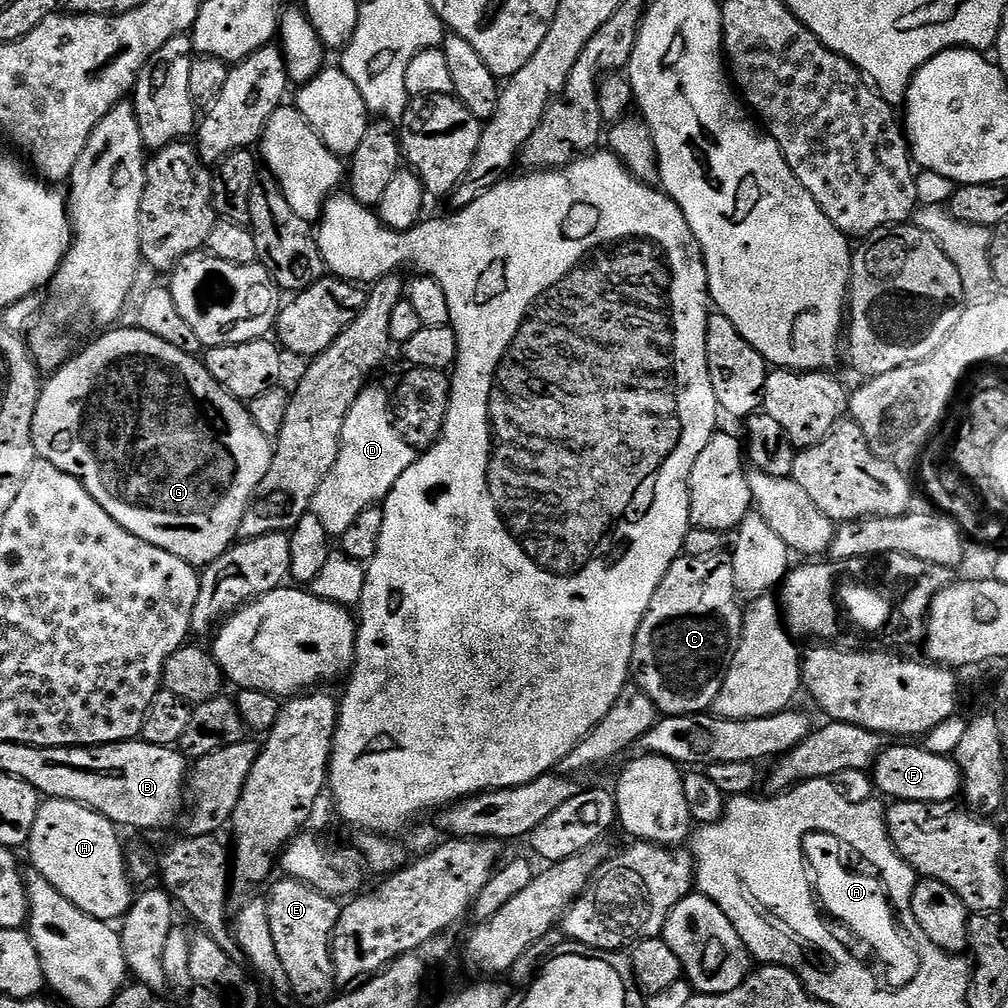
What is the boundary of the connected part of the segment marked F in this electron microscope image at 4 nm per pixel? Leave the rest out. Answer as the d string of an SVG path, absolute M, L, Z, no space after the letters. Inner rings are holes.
M896 742L880 754L874 765L877 790L892 796L888 798L893 801L909 800L923 804L947 805L948 800L954 799L955 796L957 799L962 792L962 781L955 759L930 753L923 746L915 748L912 744L915 743Z

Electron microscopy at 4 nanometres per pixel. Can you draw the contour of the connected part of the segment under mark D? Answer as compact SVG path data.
M365 387L360 397L350 406L350 414L346 414L346 422L340 439L338 462L326 474L322 486L312 499L311 515L326 526L329 537L339 538L362 514L362 510L379 505L388 499L392 487L410 470L410 466L418 459L417 449L411 448L398 434L392 422L390 396L380 388Z

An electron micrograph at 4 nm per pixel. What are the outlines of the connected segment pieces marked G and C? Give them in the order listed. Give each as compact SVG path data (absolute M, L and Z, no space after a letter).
M140 327L137 328L121 328L108 330L105 336L100 336L85 352L77 351L75 355L69 358L61 368L56 369L43 381L40 390L40 401L36 403L36 413L34 414L34 422L32 423L32 441L36 447L36 454L39 459L50 462L54 466L58 466L58 470L62 470L66 474L70 474L75 480L87 490L93 498L98 502L98 506L102 506L102 510L106 510L106 514L110 514L110 518L114 518L114 522L118 522L127 532L134 534L138 538L142 538L146 542L150 542L154 546L158 546L162 550L166 550L170 554L178 554L178 558L182 558L187 564L193 566L207 566L213 564L215 560L221 556L228 548L231 548L237 539L240 531L240 514L246 510L250 490L258 486L258 482L262 482L262 478L266 478L266 470L270 470L270 462L274 451L273 441L266 434L262 434L262 430L258 430L258 426L254 426L254 418L250 418L247 407L236 397L229 394L226 389L221 386L216 379L208 372L203 363L197 357L186 354L182 350L178 350L174 346L170 346L170 342L162 342L162 338L154 338L154 334L146 334Z
M681 554L677 556L675 562L670 566L670 570L666 570L666 574L662 578L658 590L654 590L654 598L650 602L650 606L646 610L646 614L642 618L642 622L636 631L634 646L632 647L632 666L630 669L631 683L637 684L638 687L648 695L650 702L654 702L656 711L661 717L698 716L707 713L709 709L711 709L713 702L718 698L718 690L722 690L722 682L730 670L732 659L740 645L740 635L743 629L744 613L742 611L741 601L738 599L731 559L724 554L707 556L706 558L694 558L693 556Z

